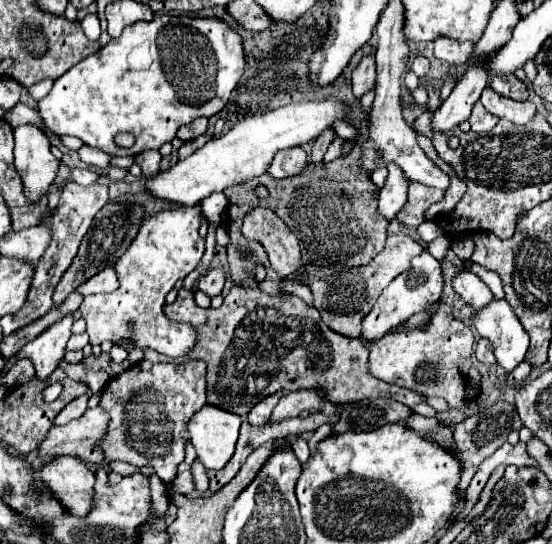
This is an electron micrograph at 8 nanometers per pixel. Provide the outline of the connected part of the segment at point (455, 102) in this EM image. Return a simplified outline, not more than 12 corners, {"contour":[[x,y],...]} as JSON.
{"contour":[[479,67],[431,117],[433,131],[443,133],[467,121],[491,77]]}

